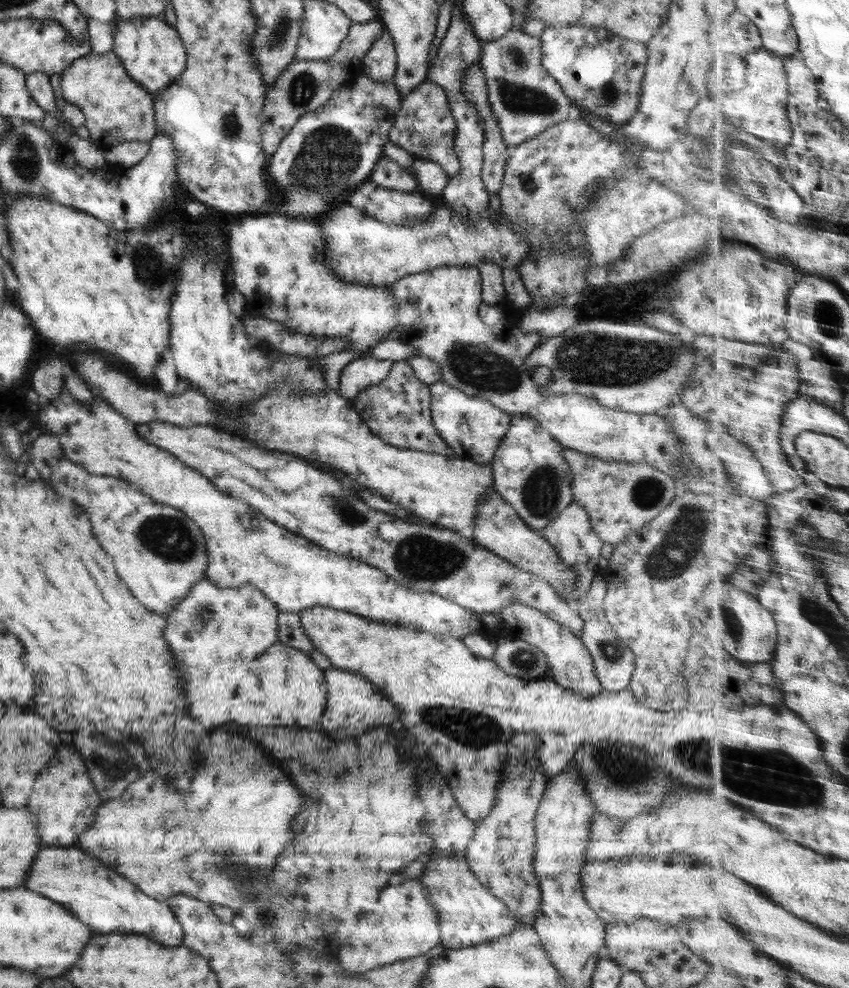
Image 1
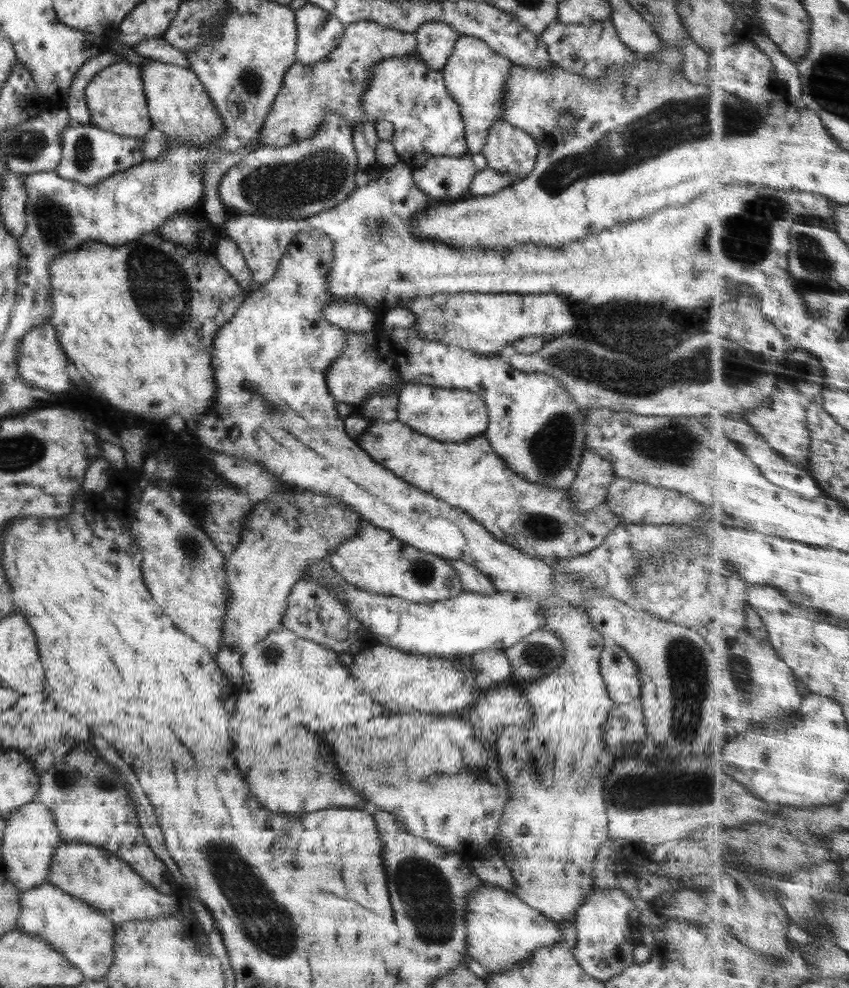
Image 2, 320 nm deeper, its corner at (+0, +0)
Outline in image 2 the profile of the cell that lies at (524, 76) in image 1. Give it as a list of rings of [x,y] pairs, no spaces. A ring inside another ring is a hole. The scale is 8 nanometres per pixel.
[[[461,35],[454,42],[453,52],[447,58],[441,75],[443,75],[447,93],[461,114],[468,154],[481,152],[488,129],[495,122],[505,122],[503,121],[502,94],[505,94],[507,74],[511,66],[513,64],[507,58],[489,49],[478,38]]]

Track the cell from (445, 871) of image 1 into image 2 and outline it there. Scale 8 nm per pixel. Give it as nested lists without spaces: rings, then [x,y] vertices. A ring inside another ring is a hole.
[[[480,884],[466,896],[466,954],[492,972],[503,972],[521,964],[533,951],[564,945],[563,936],[553,921],[534,911],[513,893],[490,884]]]

